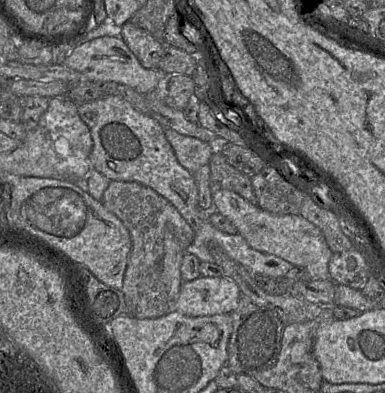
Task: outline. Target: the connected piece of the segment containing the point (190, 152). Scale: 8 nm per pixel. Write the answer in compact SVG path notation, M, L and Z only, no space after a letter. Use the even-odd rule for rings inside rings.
M164 127L164 133L178 162L190 173L194 174L202 166L209 165L217 146L179 134L169 127Z

